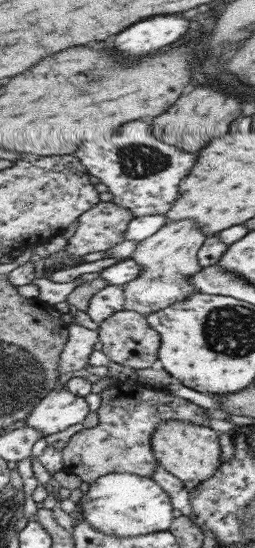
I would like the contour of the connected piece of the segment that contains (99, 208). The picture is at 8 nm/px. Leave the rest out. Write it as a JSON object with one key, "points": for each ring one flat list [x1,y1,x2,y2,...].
{"points":[[101,201,98,205,90,209,90,211,81,215,80,223,75,229,74,235,68,240,64,251,61,253,63,254,63,258,59,258,62,263,56,264,54,261,46,267,46,271,53,268,53,266,61,266,63,269,75,267,81,263,81,259,84,259,86,255,98,251,106,251,106,249,122,243,122,241,126,240,126,230,129,229,130,222,134,218,134,211,130,211,126,207,120,207,118,203,114,203,113,201]]}

